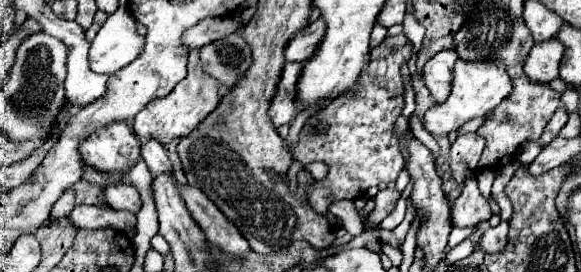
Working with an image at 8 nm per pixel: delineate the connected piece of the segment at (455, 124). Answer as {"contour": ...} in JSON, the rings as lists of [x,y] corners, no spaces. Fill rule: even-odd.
{"contour":[[[458,60],[454,66],[454,80],[452,92],[444,104],[436,104],[432,110],[426,112],[426,130],[434,136],[444,136],[458,130],[472,118],[486,116],[494,110],[512,90],[510,76],[506,74],[506,66],[500,62],[462,62]]]}

